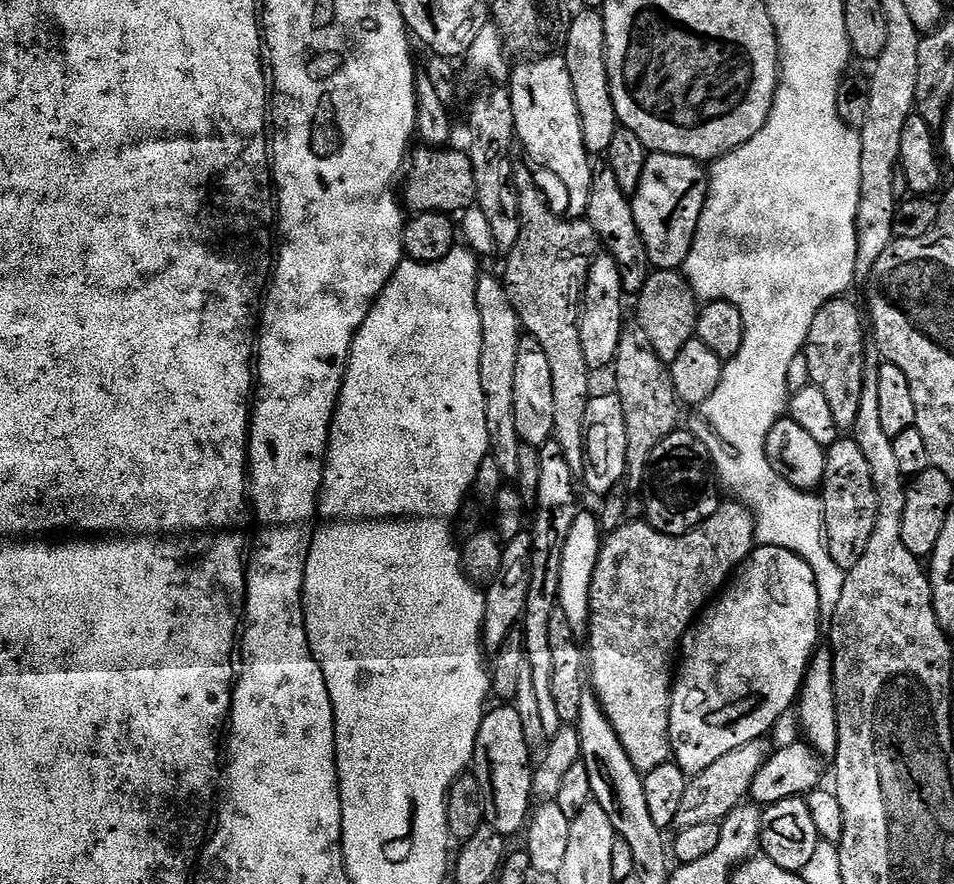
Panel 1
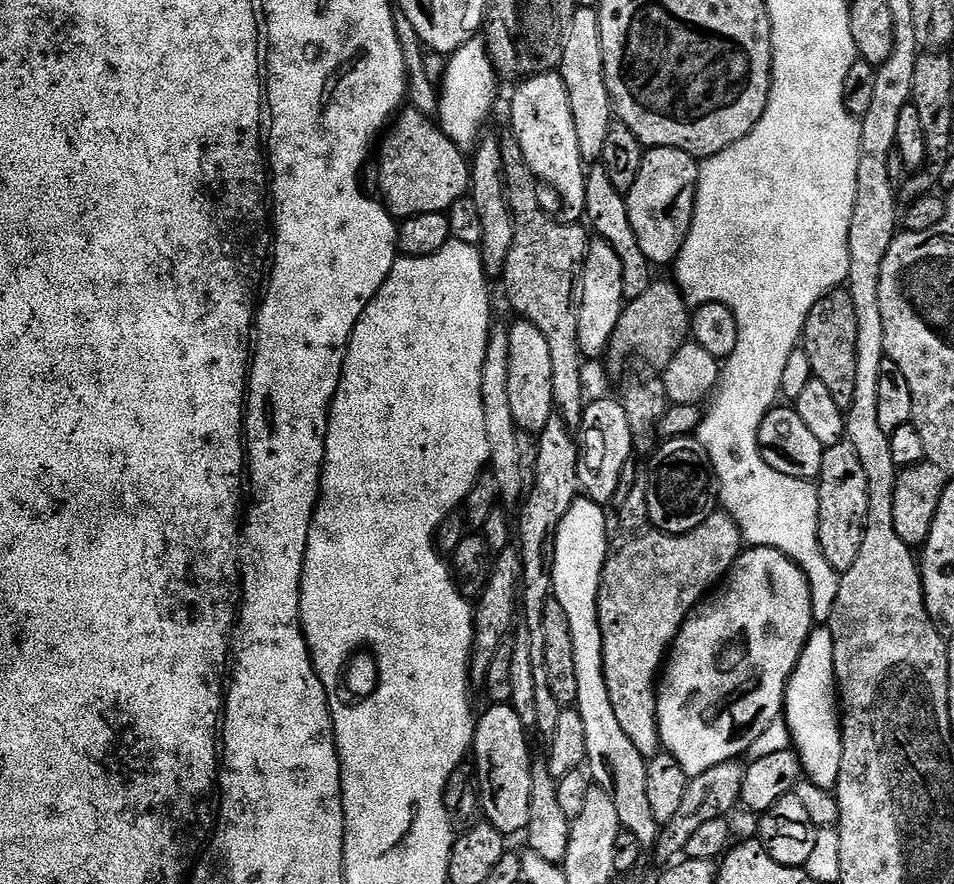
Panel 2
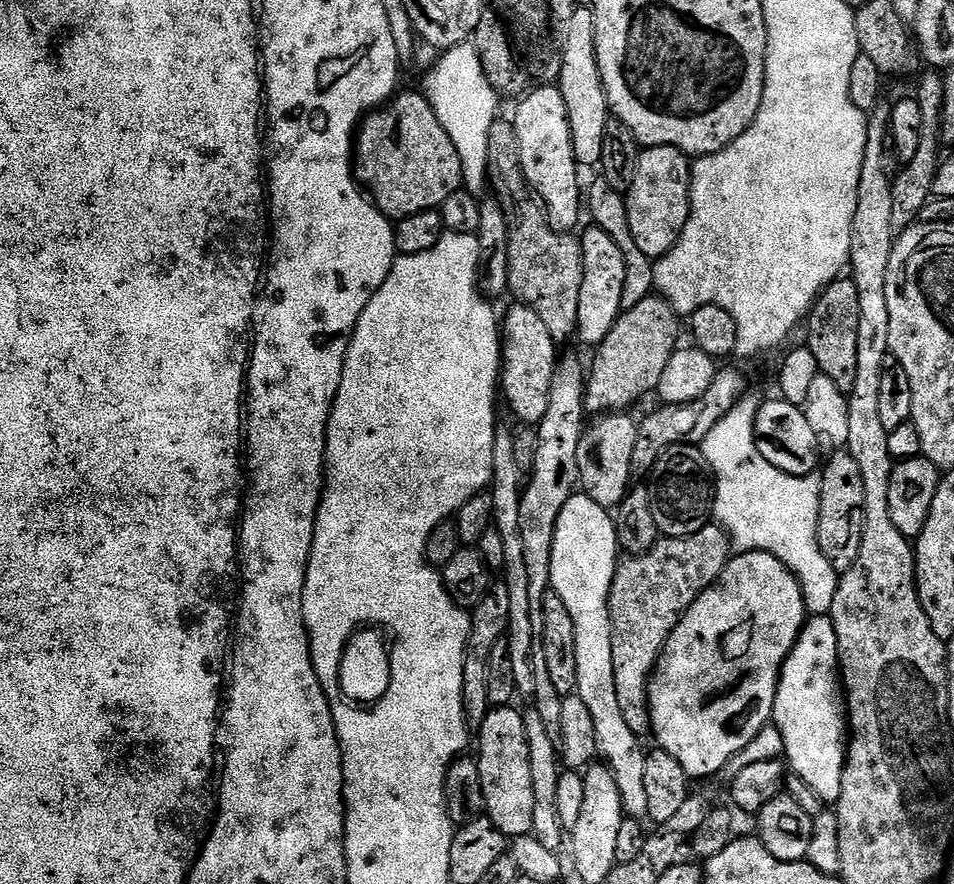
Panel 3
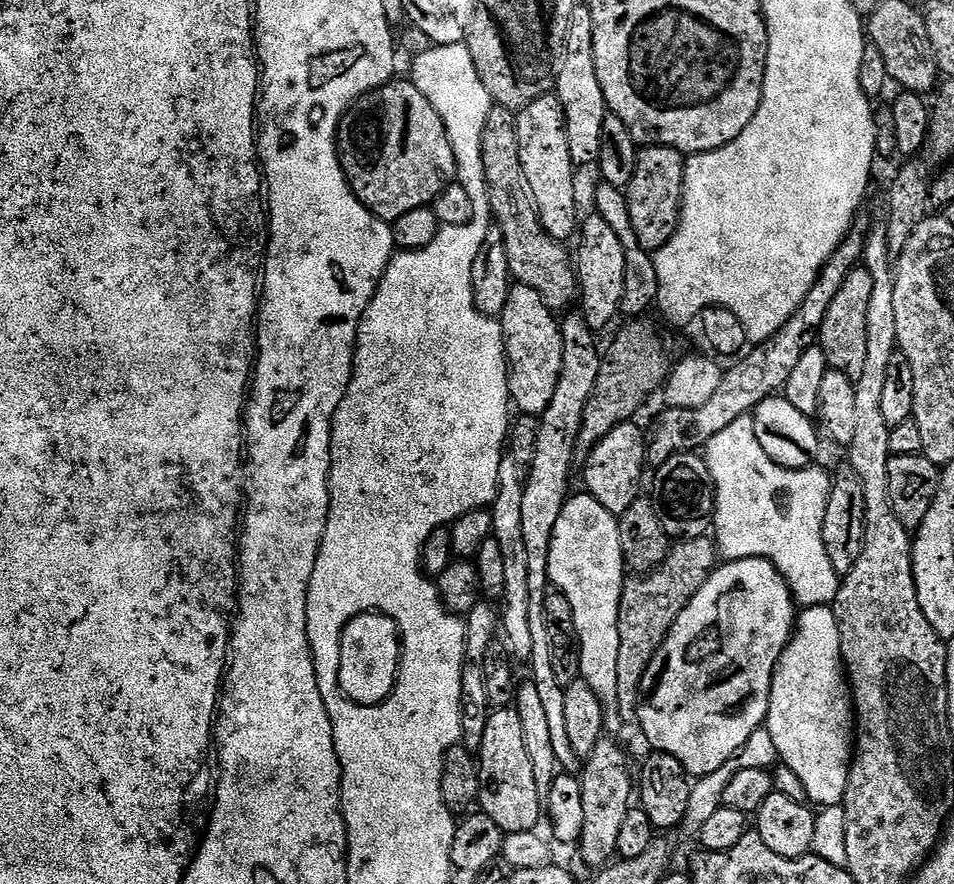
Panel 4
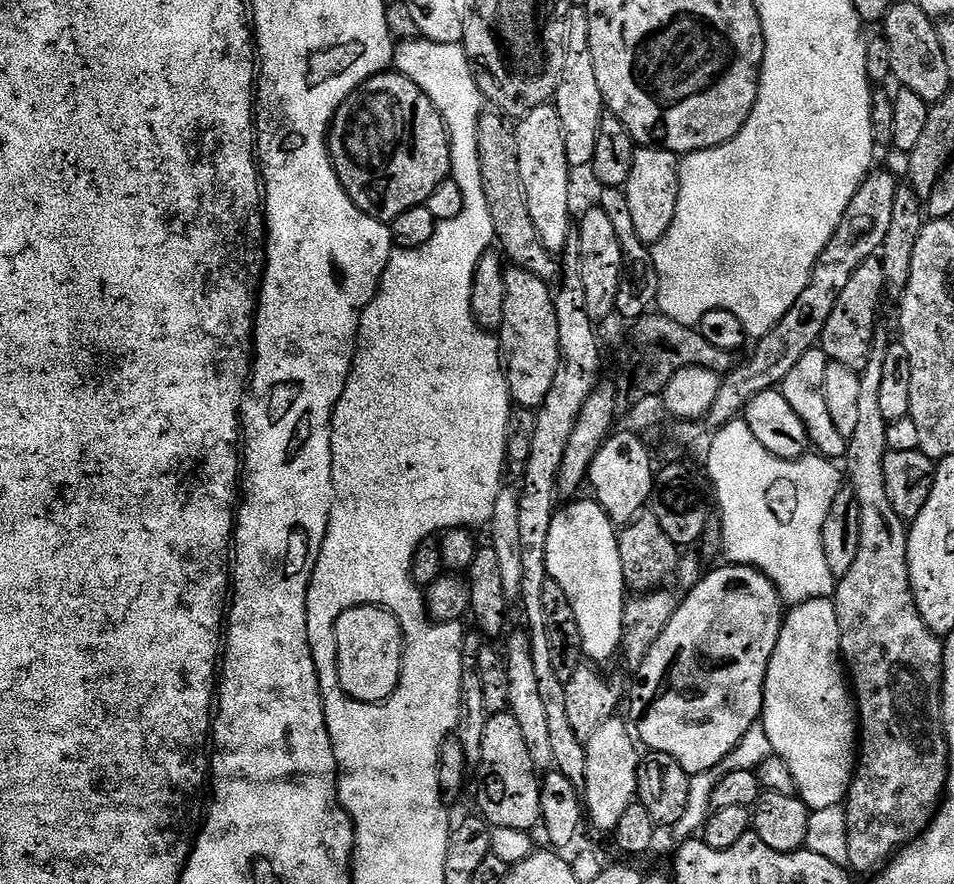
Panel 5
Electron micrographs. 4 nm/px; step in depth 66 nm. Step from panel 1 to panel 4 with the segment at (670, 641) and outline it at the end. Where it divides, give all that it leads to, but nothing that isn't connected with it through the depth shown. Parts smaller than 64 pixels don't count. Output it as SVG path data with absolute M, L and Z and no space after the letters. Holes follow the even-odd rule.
M702 535L693 540L681 539L673 543L668 549L667 558L659 566L651 572L625 579L618 614L618 706L620 719L625 725L636 724L640 683L646 674L646 666L650 666L678 614L686 610L686 602L690 602L690 598L702 590L706 578L710 578L717 567L717 545L707 535Z

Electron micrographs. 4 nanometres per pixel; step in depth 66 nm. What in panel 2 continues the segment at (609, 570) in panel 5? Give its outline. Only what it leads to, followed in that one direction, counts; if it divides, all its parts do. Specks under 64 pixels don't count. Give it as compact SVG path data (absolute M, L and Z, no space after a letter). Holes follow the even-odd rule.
M578 498L566 510L566 518L562 518L562 526L558 528L554 542L554 570L552 571L552 596L566 610L566 619L570 622L570 638L574 638L574 675L578 678L578 698L574 705L579 712L586 729L586 768L594 781L595 787L606 790L614 802L614 810L618 810L618 818L623 831L634 834L634 838L644 836L648 832L648 816L654 816L650 810L650 802L646 795L646 770L648 760L630 742L626 730L622 730L614 705L610 702L610 689L606 686L604 673L604 655L602 654L602 626L598 622L598 594L604 567L610 555L608 548L608 520L604 517L605 509L587 498Z

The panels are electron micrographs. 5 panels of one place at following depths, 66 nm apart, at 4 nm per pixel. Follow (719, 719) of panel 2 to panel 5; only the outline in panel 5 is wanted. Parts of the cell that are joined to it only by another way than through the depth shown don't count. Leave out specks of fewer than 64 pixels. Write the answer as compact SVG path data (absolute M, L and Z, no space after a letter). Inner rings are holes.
M733 564L723 567L714 569L709 576L708 573L701 575L700 581L693 588L687 589L685 596L688 597L685 600L683 597L677 603L676 613L670 618L666 630L662 630L662 634L658 634L658 642L654 642L654 646L650 646L646 658L635 669L636 685L632 688L632 701L628 704L629 710L632 711L630 724L639 743L645 749L653 752L670 754L670 758L674 758L674 762L678 762L678 766L682 766L682 770L686 770L689 776L710 771L718 766L727 755L739 746L746 732L761 719L762 681L768 673L768 657L774 654L774 646L778 646L778 638L786 615L786 608L781 601L778 590L772 585L770 578L766 578L766 574L762 574L756 568L748 567L747 564Z

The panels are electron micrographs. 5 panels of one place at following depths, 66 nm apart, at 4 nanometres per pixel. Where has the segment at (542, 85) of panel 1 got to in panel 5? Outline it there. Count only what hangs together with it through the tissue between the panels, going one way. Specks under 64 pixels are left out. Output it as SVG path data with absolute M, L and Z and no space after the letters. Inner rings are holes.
M546 103L519 117L514 131L518 146L518 170L524 187L524 201L526 210L530 210L530 219L534 221L534 230L538 230L538 238L542 238L542 246L546 246L548 252L563 253L566 238L570 238L574 230L574 212L572 216L573 173L566 162L562 118L558 118L556 107Z

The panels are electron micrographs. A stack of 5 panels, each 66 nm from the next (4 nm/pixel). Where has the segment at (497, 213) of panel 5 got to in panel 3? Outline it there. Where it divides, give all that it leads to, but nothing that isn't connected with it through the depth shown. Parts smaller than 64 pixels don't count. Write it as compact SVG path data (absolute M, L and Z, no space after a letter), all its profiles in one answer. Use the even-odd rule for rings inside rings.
M497 118L490 126L490 158L488 184L491 195L506 214L510 230L510 258L508 259L508 292L516 295L521 304L530 306L546 322L557 345L564 346L577 335L578 294L582 294L582 258L580 242L575 235L555 232L548 221L548 213L540 203L520 165L518 134L511 119Z

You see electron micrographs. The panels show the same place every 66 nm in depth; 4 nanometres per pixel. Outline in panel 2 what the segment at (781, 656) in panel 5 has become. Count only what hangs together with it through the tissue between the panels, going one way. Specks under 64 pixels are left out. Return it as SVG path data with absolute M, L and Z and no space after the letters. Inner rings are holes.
M827 626L813 627L806 646L798 658L798 666L788 679L788 689L784 695L782 717L789 726L792 736L791 747L800 755L800 767L807 779L829 790L835 789L838 774L842 770L842 713L838 707L838 689L834 670L834 638Z

